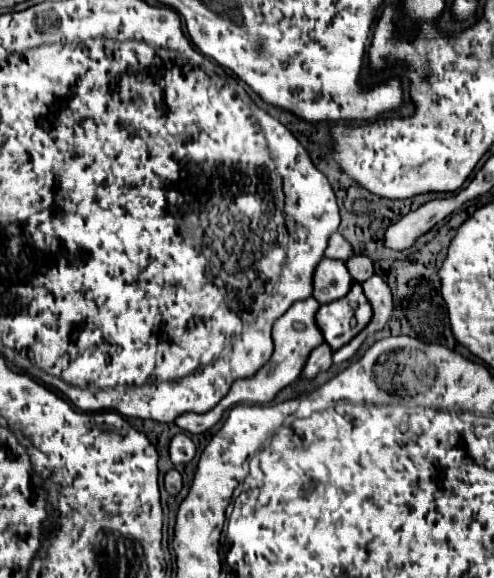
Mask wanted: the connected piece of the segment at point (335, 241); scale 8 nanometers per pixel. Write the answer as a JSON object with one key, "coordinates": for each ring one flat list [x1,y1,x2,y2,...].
{"coordinates":[[336,232,328,240,328,248,326,248,326,254,324,256,338,258,338,260,348,260,352,256,352,246,350,246,350,242,342,234]]}

